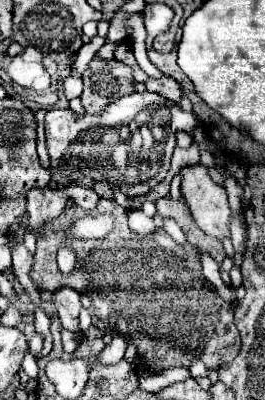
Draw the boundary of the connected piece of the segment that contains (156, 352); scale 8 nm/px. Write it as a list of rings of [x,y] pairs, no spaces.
[[[67,203],[56,220],[33,231],[37,237],[37,251],[29,277],[37,291],[71,287],[89,297],[97,317],[107,327],[127,333],[137,345],[139,357],[153,367],[155,373],[163,373],[173,365],[189,367],[195,359],[201,359],[207,369],[219,369],[221,363],[237,357],[241,337],[233,325],[233,307],[217,295],[215,287],[201,273],[201,263],[193,245],[175,243],[165,229],[157,229],[147,237],[93,241],[87,255],[77,255],[77,267],[67,275],[61,273],[57,269],[58,246],[65,241],[71,223],[83,216],[80,206]]]

